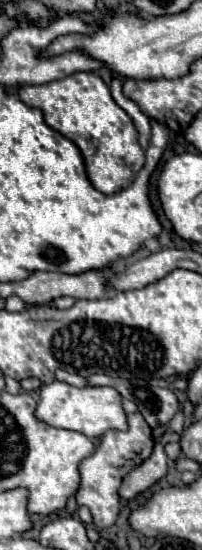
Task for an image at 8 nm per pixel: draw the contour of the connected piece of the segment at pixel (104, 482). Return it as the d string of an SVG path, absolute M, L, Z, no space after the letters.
M128 414L128 430L120 432L120 430L110 430L102 436L96 452L88 458L84 458L80 462L80 488L76 494L76 500L80 506L90 508L92 516L94 516L94 524L98 528L108 528L116 522L118 512L120 512L120 496L118 496L118 488L122 484L122 478L136 468L138 464L142 464L150 452L154 448L154 438L152 438L152 430L146 424L146 420L142 418L142 414Z

